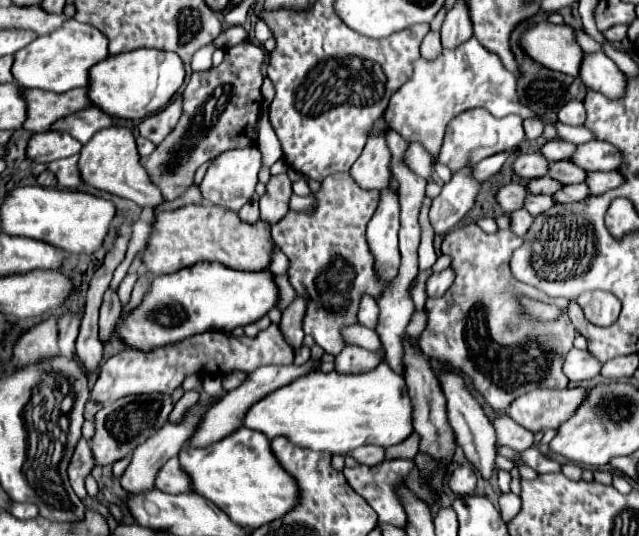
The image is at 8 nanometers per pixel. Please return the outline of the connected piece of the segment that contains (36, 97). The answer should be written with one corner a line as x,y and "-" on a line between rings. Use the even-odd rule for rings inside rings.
20,87
20,89
22,89
22,95
26,97
24,101
28,103
28,119
24,121
24,129
30,133
48,131
56,119
90,107
86,89
72,89
66,93
36,91
26,87

